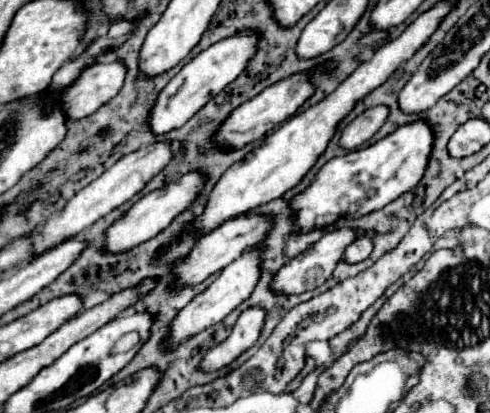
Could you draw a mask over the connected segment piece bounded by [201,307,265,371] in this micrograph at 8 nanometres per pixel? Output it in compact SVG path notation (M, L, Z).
M261 307L245 309L239 315L229 339L223 341L221 345L213 347L205 355L205 359L201 361L201 369L203 371L217 371L225 365L229 365L231 361L235 361L243 351L247 351L259 339L263 323L265 323L265 311L261 311Z

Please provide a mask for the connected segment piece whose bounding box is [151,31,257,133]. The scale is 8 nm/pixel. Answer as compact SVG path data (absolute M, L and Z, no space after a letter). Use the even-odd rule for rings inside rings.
M241 31L241 35L221 39L189 61L157 97L157 103L151 111L153 133L167 133L191 119L209 99L221 93L233 79L237 79L237 75L241 75L241 71L245 71L245 63L253 59L253 51L257 51L257 31Z

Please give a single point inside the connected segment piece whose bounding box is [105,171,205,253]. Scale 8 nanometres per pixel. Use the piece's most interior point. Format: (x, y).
(153, 213)

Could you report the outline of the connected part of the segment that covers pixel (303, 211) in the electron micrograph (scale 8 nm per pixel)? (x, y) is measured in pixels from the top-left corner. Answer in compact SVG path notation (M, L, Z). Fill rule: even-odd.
M417 119L417 123L401 125L391 135L365 149L355 149L343 157L331 159L321 167L315 181L291 201L299 227L309 231L313 227L327 227L339 217L355 219L383 209L387 203L413 191L429 165L435 139L437 133L433 131L433 125L427 119Z

